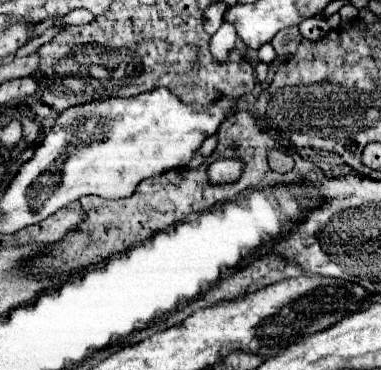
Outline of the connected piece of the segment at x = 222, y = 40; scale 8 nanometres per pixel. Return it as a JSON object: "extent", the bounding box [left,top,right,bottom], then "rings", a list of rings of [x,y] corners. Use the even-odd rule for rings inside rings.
{"extent":[210,22,236,60],"rings":[[[224,22],[210,40],[210,52],[214,54],[216,60],[226,60],[228,52],[234,48],[234,42],[236,42],[236,28],[234,24]]]}

